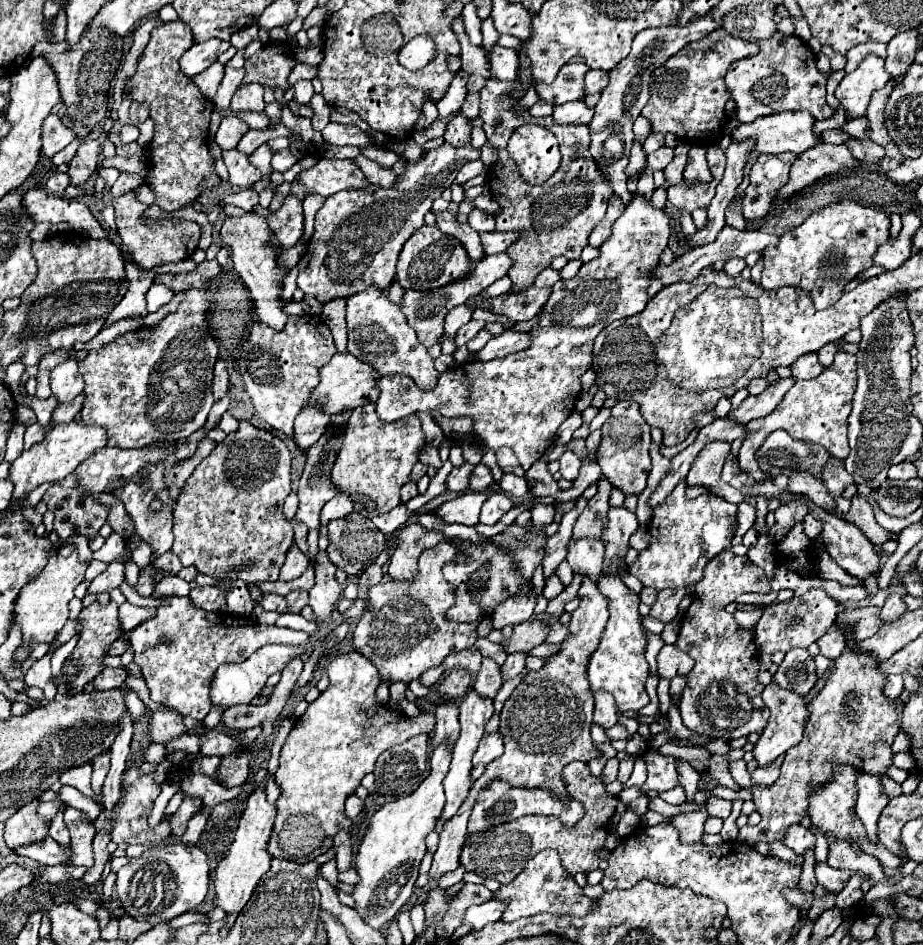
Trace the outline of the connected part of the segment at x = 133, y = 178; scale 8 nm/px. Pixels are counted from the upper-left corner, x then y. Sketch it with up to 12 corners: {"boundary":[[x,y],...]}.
{"boundary":[[121,173],[110,191],[116,198],[142,183],[137,174]]}

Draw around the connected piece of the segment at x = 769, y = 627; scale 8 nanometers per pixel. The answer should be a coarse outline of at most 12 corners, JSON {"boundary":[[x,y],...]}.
{"boundary":[[820,590],[762,608],[760,652],[808,648],[834,624]]}

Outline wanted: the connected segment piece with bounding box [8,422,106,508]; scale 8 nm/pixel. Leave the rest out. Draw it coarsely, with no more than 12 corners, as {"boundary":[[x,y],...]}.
{"boundary":[[54,426],[10,466],[10,508],[60,482],[98,448],[104,428]]}

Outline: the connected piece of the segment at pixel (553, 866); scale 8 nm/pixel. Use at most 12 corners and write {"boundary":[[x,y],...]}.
{"boundary":[[542,850],[494,900],[502,922],[548,914],[586,916],[598,908]]}

